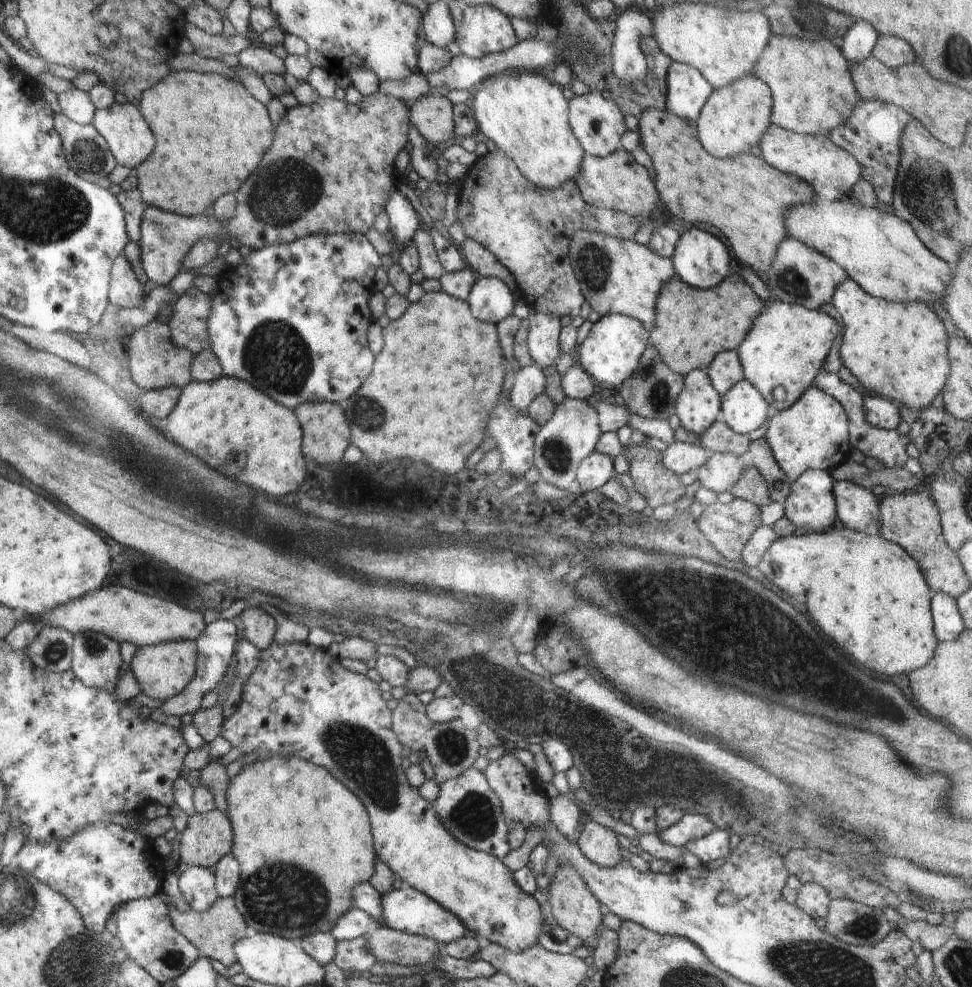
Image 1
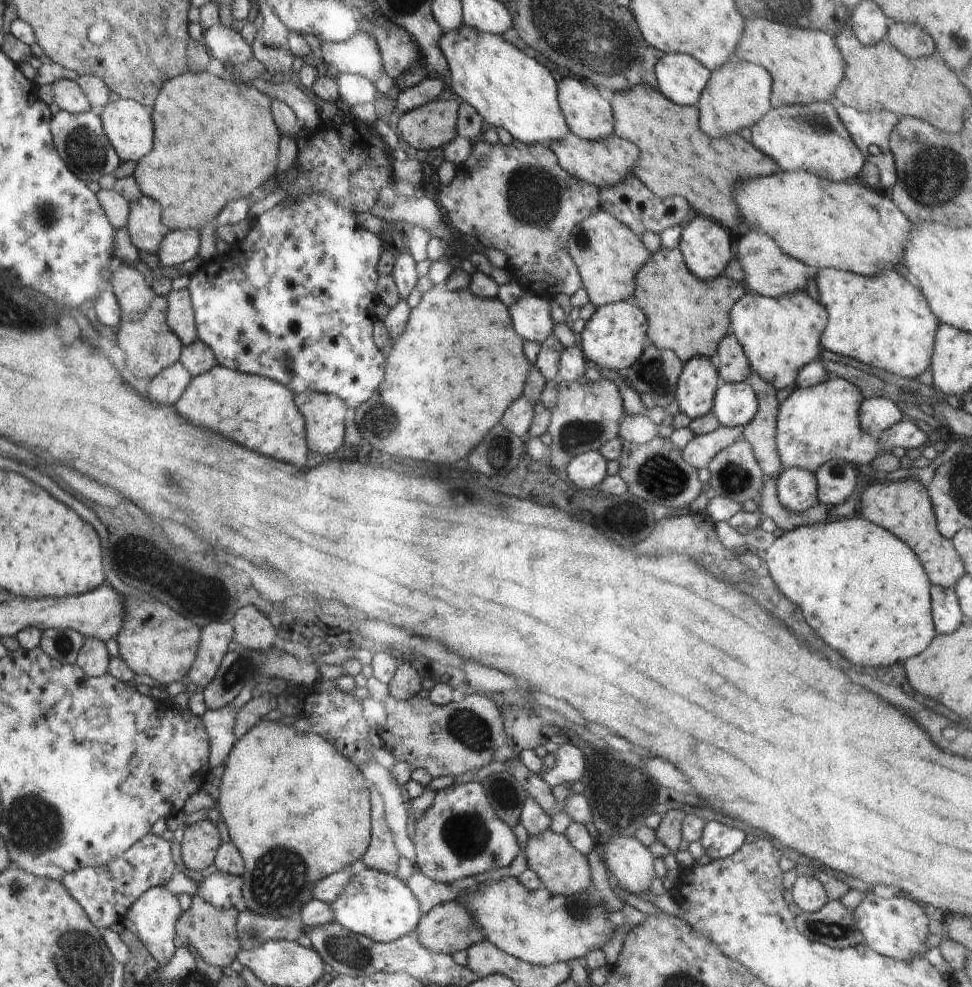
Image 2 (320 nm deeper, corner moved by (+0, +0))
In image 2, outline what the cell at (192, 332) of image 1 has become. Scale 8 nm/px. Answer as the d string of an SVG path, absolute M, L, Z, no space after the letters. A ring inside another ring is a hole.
M186 289L170 291L168 294L168 326L182 340L184 348L192 345L199 338L198 326L195 321L194 306L191 293Z

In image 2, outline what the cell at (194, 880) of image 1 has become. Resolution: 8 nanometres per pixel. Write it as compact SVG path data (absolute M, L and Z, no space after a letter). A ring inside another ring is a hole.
M212 869L206 871L206 879L199 884L197 893L206 902L227 911L234 907L241 907L242 883L241 875L231 875Z

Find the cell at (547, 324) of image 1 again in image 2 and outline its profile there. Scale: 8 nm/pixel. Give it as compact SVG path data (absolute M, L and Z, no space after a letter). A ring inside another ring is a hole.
M525 292L509 308L516 334L524 340L541 344L552 334L551 301L534 293Z

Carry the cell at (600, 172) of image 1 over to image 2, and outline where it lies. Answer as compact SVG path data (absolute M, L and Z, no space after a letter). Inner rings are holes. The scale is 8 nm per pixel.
M568 131L560 141L552 141L548 144L550 150L557 156L559 165L569 175L597 186L602 189L608 185L616 185L625 180L633 172L633 168L640 156L639 148L629 140L611 134L603 141L589 141L581 139L573 132Z

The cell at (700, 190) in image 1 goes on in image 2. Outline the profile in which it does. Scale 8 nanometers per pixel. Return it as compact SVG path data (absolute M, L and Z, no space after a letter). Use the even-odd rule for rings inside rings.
M638 85L632 90L616 91L607 95L611 102L616 136L633 142L640 150L640 156L633 168L636 175L657 197L666 198L681 196L688 201L693 215L708 217L720 223L729 231L738 230L736 226L744 226L743 216L735 205L732 188L738 180L768 176L776 172L775 160L760 152L751 142L746 141L739 133L728 134L728 138L708 138L698 128L698 109L696 106L679 105L669 101L655 86Z

